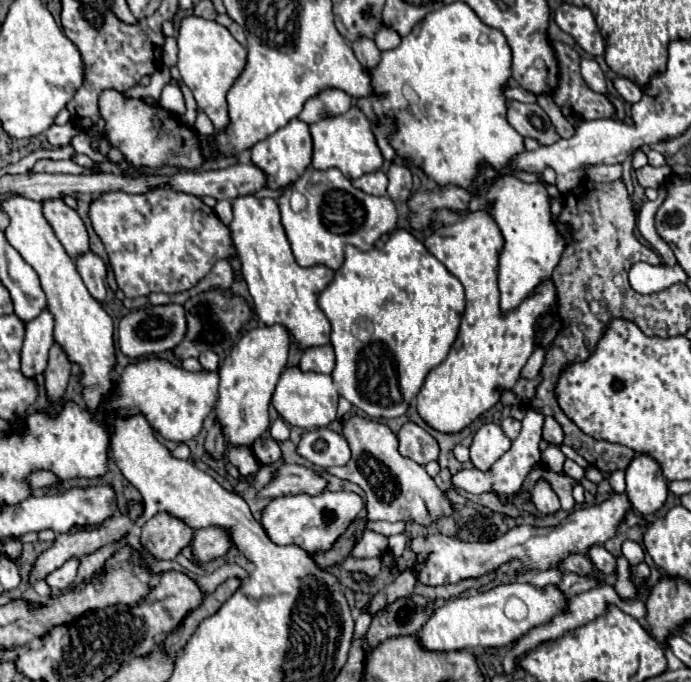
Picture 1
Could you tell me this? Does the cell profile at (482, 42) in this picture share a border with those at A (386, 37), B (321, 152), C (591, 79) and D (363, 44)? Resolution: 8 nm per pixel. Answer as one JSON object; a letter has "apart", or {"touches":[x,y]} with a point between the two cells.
{"A":{"touches":[394,47]},"B":{"touches":[363,113]},"C":"apart","D":{"touches":[377,62]}}

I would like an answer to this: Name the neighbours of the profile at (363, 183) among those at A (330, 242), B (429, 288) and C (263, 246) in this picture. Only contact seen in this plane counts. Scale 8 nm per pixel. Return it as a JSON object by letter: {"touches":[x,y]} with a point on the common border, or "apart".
{"A":{"touches":[365,191]},"B":"apart","C":"apart"}

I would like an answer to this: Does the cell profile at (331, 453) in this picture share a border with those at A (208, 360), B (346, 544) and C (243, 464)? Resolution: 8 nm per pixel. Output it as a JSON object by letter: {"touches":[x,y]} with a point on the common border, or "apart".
{"A":"apart","B":"apart","C":"apart"}

